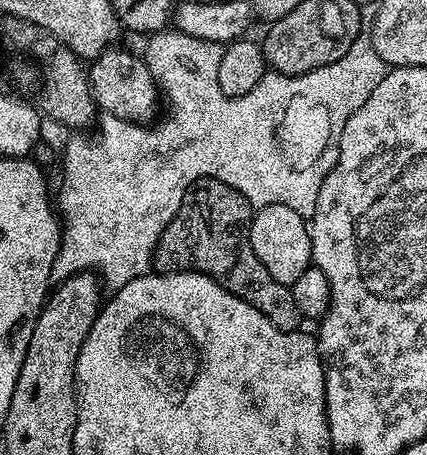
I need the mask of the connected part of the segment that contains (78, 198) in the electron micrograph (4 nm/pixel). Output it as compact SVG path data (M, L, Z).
M177 29L156 31L147 39L150 40L146 43L144 58L154 82L158 84L159 92L165 98L167 95L171 99L170 119L159 118L153 125L135 125L126 119L103 114L97 120L98 132L95 135L86 135L90 133L71 134L74 136L67 141L66 152L62 155L62 192L56 195L56 207L60 212L62 225L62 240L60 241L60 249L56 253L56 261L52 265L51 280L71 279L80 271L88 271L99 276L101 282L107 288L110 286L111 292L115 292L124 285L128 285L128 281L136 281L141 275L151 274L154 247L158 244L160 233L164 233L168 221L172 221L172 217L176 217L176 213L180 209L184 197L190 192L190 188L197 185L201 179L215 179L216 181L224 181L224 185L232 185L232 189L236 189L236 193L245 197L250 202L251 208L254 209L279 203L280 205L288 205L288 209L296 209L296 213L300 213L303 217L313 216L316 209L316 197L320 197L320 185L324 185L324 177L328 177L328 173L334 168L338 160L340 133L344 133L344 125L348 125L348 117L352 117L352 113L356 113L356 109L360 109L360 105L364 105L364 101L368 101L368 97L372 97L372 89L376 89L376 85L380 85L380 81L384 81L388 70L388 65L380 57L380 53L376 53L369 34L363 33L358 36L356 41L352 41L348 53L344 57L340 57L340 61L332 61L332 65L324 65L320 69L309 71L303 75L267 73L260 81L260 85L256 85L256 89L252 89L252 93L244 93L244 97L230 99L220 89L220 57L222 56L223 44L200 41L200 37L186 35Z

